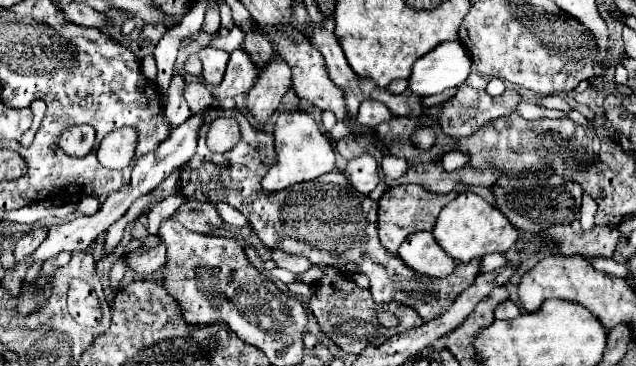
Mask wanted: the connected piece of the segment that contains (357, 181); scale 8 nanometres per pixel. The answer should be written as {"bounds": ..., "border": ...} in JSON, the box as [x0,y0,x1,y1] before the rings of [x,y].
{"bounds":[345,155,381,195],"border":[[[361,155],[359,159],[349,161],[345,175],[347,175],[349,183],[363,195],[369,195],[377,187],[377,183],[381,181],[379,179],[379,165],[371,155]]]}

